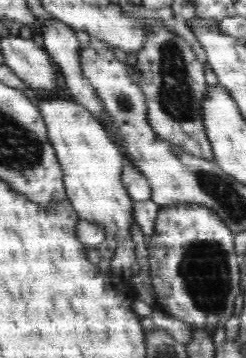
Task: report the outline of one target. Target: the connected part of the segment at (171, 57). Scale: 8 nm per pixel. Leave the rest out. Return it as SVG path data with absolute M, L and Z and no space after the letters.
M153 21L144 48L132 61L135 62L136 72L140 72L138 86L146 97L147 118L155 135L181 153L215 161L204 122L204 102L209 88L203 65L197 61L191 44L169 31L165 24Z

